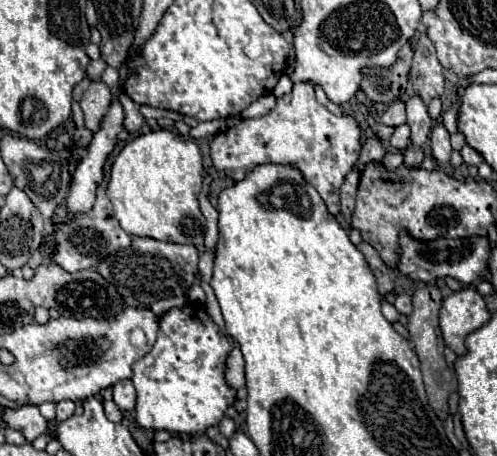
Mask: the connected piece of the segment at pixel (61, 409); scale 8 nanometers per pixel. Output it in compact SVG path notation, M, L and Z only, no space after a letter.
M63 400L56 405L56 418L53 422L50 423L49 430L51 432L56 431L59 424L72 416L75 411L75 403L71 400Z

